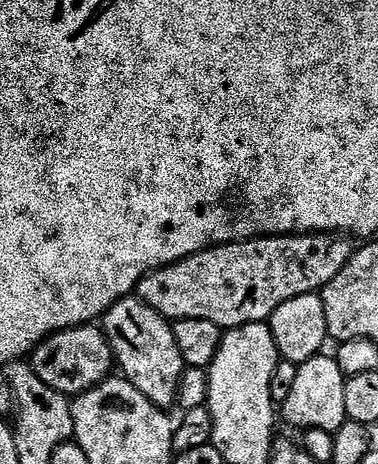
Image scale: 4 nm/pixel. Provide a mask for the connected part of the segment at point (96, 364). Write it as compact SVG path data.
M95 322L84 323L81 327L67 327L65 331L48 335L30 352L30 362L34 373L38 373L38 377L50 385L50 389L58 389L69 397L96 387L114 371L112 346Z

